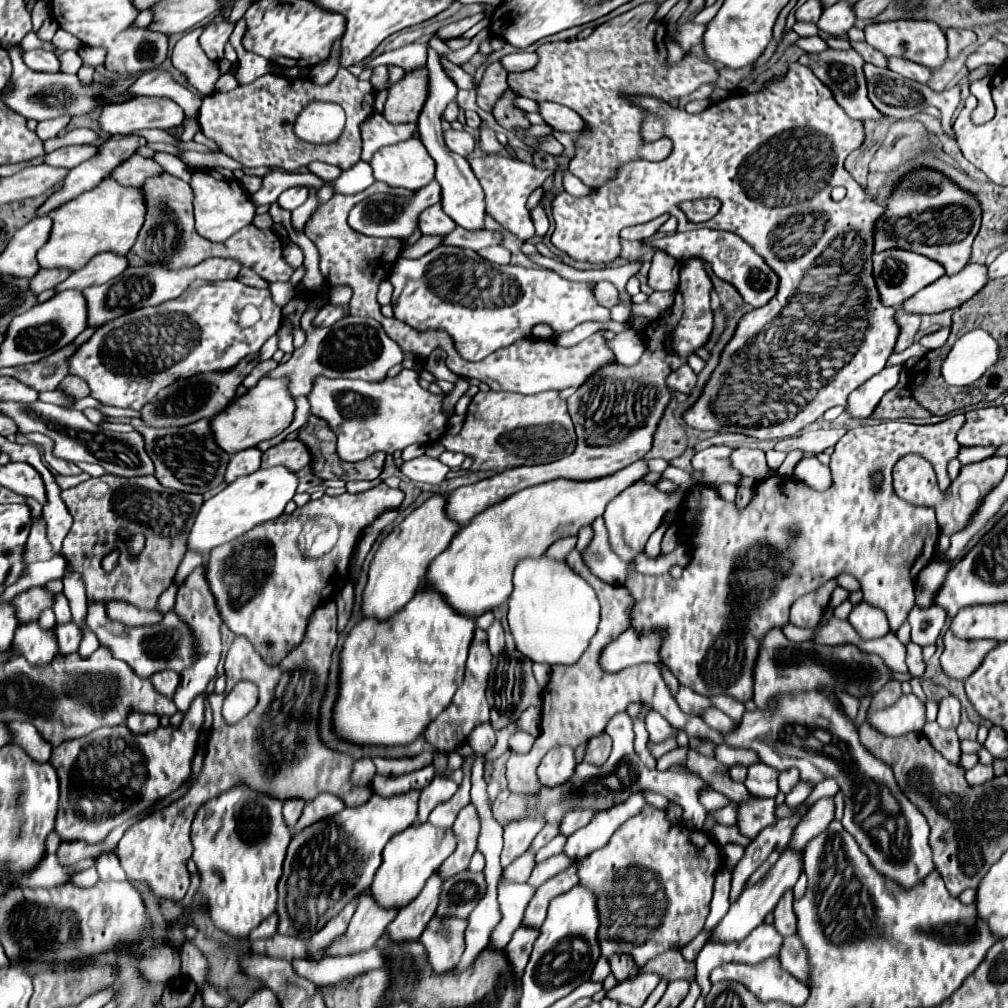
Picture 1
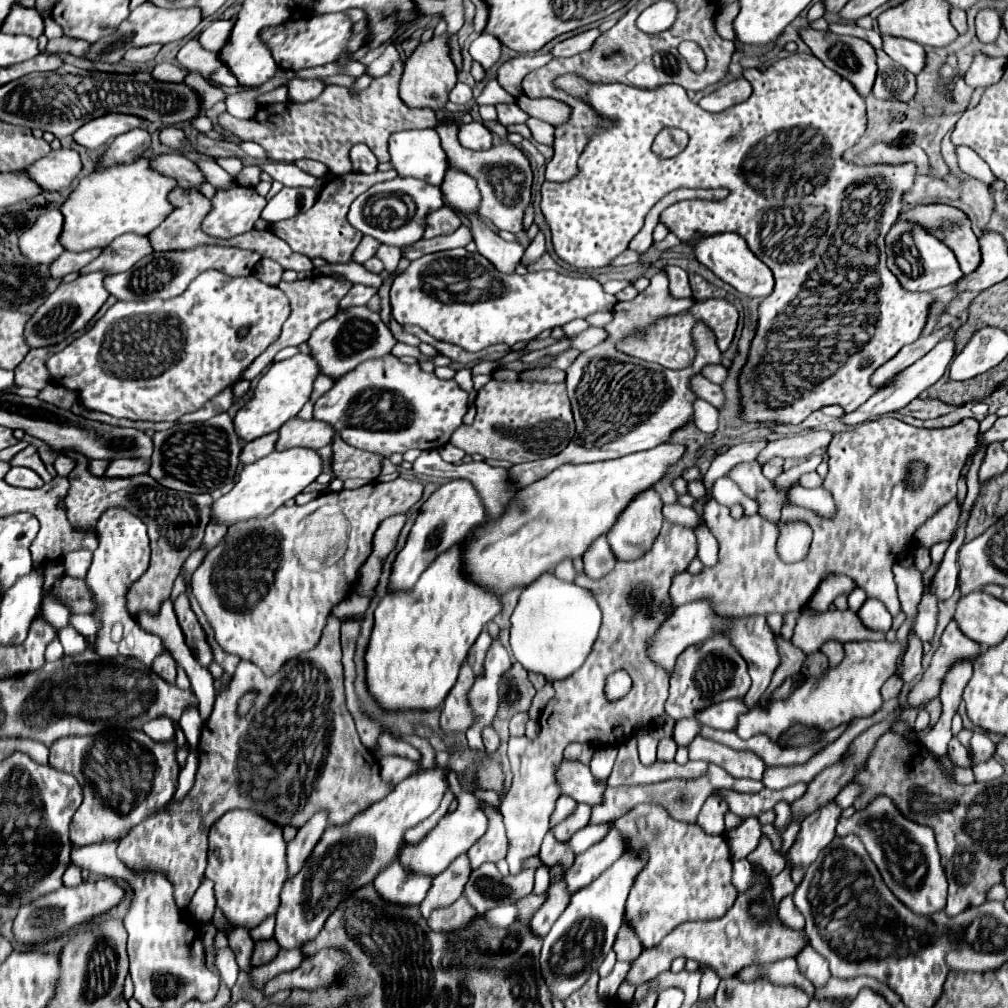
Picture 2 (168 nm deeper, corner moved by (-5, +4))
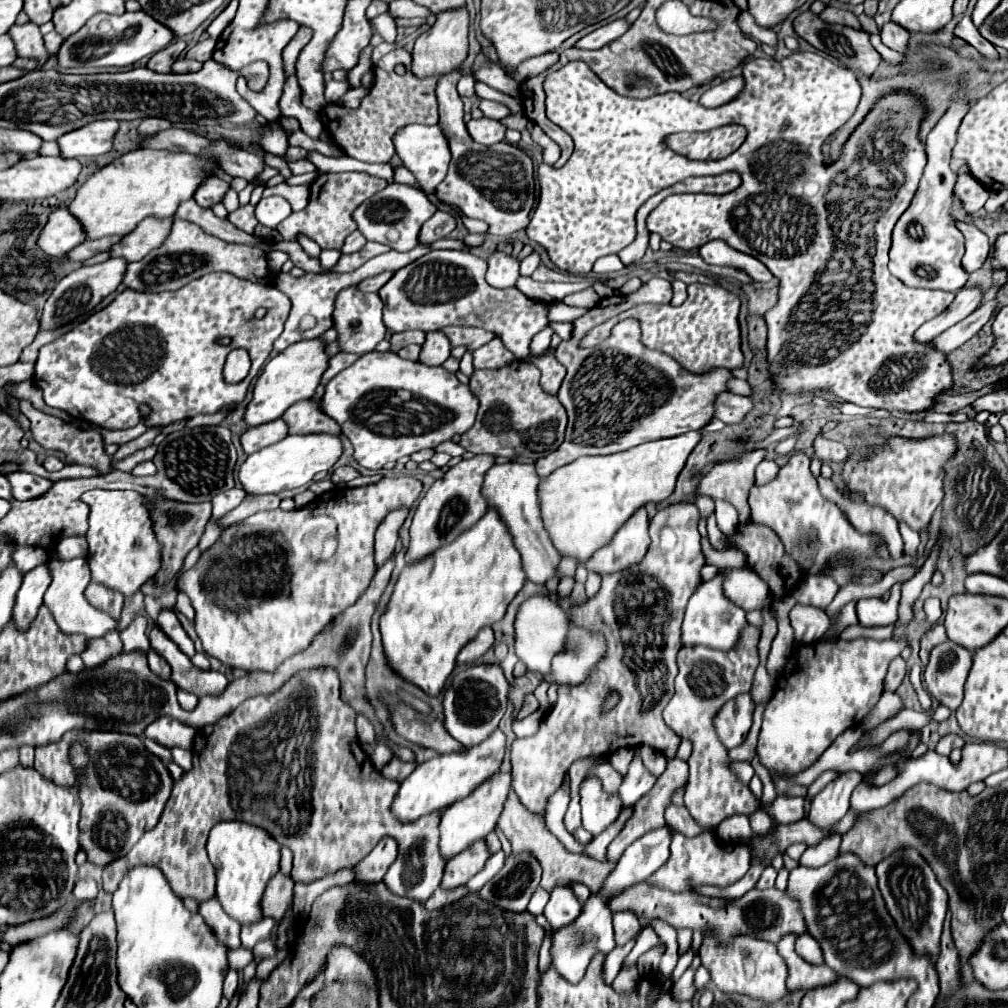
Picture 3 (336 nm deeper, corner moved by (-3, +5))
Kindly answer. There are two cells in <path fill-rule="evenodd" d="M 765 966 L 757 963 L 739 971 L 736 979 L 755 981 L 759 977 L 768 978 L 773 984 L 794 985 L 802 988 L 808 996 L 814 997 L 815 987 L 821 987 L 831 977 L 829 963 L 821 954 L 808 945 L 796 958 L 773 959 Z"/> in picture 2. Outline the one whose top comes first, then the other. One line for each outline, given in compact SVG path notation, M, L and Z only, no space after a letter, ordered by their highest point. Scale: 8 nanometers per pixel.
M810 945L803 948L796 957L796 962L800 972L809 979L813 986L821 987L831 977L829 963Z
M796 958L773 959L773 964L770 961L766 962L765 966L760 966L757 963L753 967L746 967L739 971L736 979L744 981L755 981L759 977L768 978L768 981L773 984L787 986L794 985L802 988L808 996L814 997L816 986L809 981L806 976L800 972Z

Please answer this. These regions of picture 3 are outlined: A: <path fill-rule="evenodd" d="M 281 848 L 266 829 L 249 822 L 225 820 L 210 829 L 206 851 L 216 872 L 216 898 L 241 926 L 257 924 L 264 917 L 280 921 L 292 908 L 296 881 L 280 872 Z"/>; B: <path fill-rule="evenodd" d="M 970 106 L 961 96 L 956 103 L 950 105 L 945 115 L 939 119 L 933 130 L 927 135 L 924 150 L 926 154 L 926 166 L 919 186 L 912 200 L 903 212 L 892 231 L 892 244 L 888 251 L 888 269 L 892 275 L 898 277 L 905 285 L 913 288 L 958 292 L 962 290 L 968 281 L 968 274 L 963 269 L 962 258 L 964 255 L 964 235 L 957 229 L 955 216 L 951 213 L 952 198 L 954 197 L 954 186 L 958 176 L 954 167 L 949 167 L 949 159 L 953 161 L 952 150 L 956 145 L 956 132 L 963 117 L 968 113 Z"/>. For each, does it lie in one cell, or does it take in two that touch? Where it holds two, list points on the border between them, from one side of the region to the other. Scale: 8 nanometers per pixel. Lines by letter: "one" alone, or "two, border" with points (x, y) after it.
A: two, border (280, 872), (267, 883), (261, 897), (260, 906), (263, 909), (264, 916)
B: one

